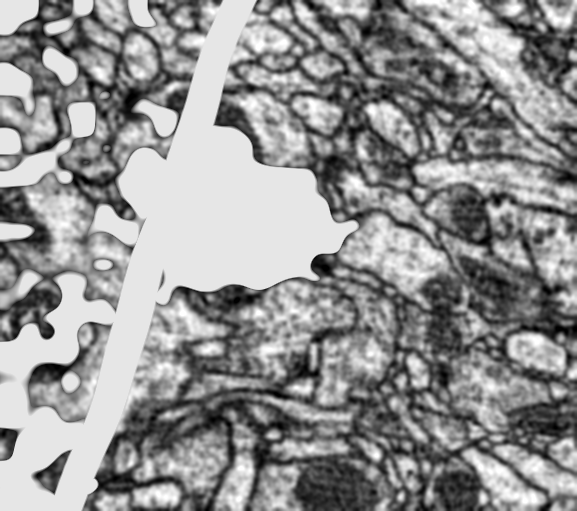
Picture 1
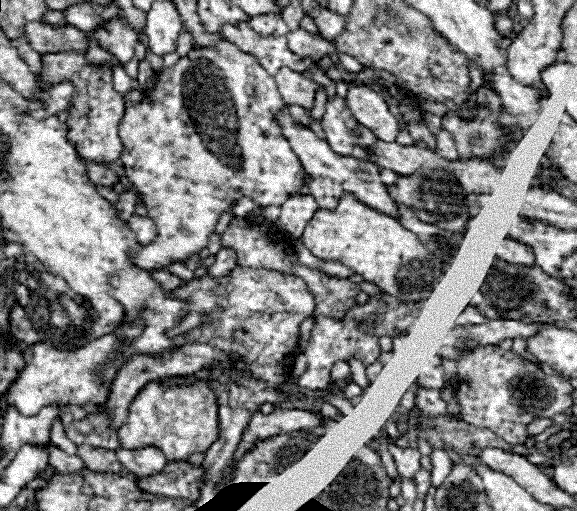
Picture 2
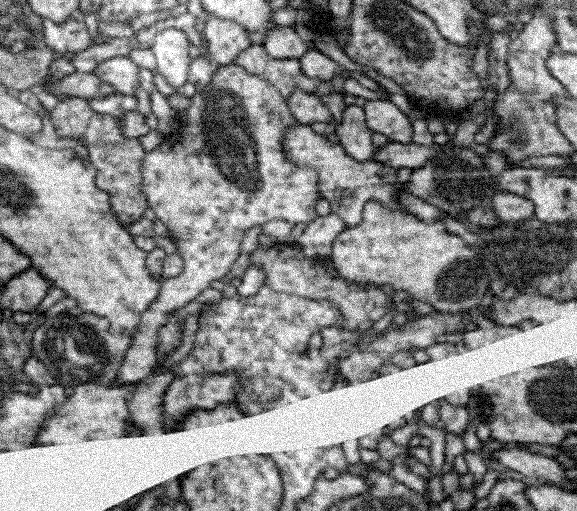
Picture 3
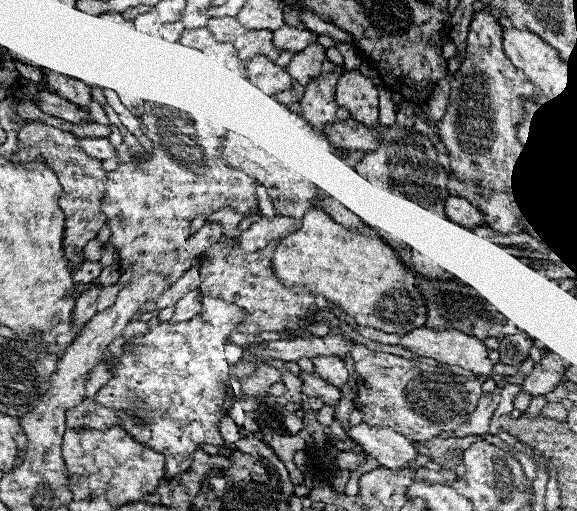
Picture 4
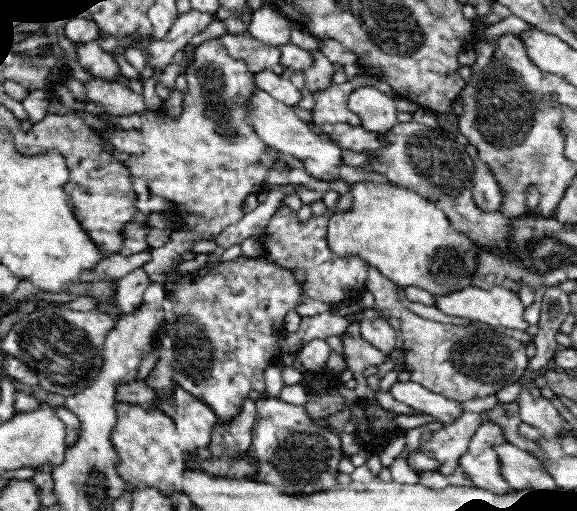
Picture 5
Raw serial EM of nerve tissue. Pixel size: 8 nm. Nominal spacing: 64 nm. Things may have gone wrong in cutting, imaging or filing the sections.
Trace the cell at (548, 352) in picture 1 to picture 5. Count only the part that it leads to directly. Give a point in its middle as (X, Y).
(498, 307)

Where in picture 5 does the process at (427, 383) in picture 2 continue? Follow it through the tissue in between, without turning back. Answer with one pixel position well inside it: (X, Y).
(378, 332)

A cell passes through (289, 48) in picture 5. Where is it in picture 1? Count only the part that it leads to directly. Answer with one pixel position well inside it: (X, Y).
(320, 66)

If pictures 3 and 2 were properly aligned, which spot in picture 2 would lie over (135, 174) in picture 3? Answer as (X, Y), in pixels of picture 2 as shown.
(110, 127)

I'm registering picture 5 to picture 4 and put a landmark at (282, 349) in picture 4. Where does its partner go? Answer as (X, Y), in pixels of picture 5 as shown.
(337, 321)

